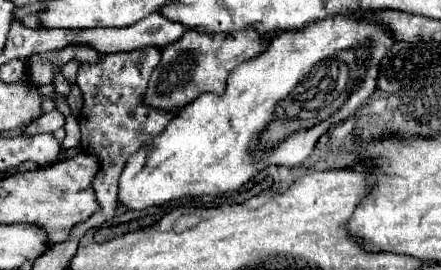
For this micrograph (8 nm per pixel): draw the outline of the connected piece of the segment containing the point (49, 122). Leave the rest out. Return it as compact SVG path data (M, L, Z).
M52 111L52 113L44 113L42 117L38 117L38 121L32 121L22 135L36 135L36 133L54 133L56 129L64 127L64 115L60 111Z

